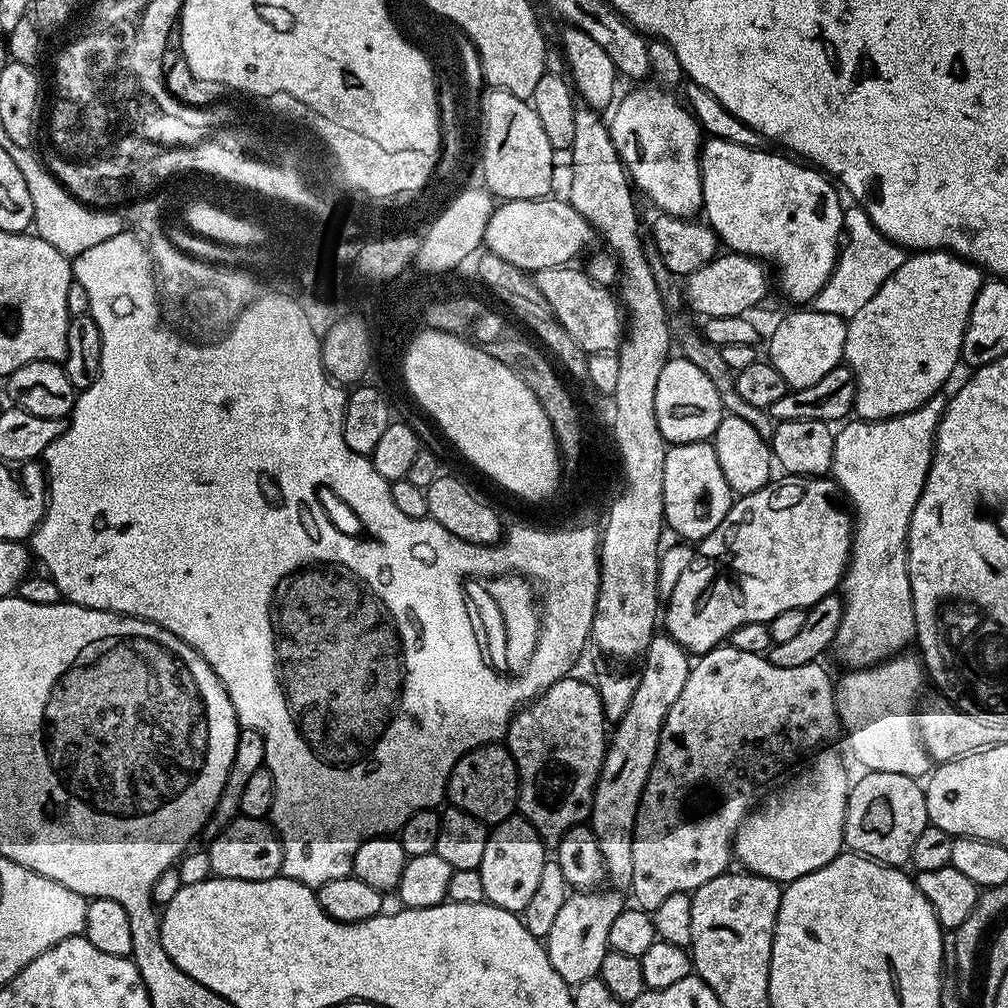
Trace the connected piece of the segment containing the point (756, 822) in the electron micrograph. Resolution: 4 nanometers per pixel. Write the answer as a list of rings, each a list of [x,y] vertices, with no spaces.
[[[830,749],[817,751],[812,758],[812,768],[802,771],[780,796],[770,797],[759,805],[760,810],[749,813],[733,840],[733,855],[741,867],[787,884],[840,855],[844,848],[845,810],[852,780],[839,754]]]

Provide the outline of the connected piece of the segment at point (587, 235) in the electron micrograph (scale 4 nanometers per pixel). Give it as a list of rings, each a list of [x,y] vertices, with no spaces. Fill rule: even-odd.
[[[564,198],[552,199],[503,201],[492,211],[483,247],[525,274],[546,270],[546,266],[571,265],[572,259],[594,240],[594,233],[572,203]]]

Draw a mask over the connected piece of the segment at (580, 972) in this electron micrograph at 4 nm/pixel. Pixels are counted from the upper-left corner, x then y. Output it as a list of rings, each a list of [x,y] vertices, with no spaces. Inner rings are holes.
[[[576,890],[569,894],[566,902],[562,902],[562,910],[557,914],[554,926],[546,937],[550,962],[554,970],[562,974],[562,978],[569,986],[597,979],[600,975],[602,960],[610,951],[608,946],[610,925],[626,907],[626,900],[623,900],[616,892],[604,891]]]

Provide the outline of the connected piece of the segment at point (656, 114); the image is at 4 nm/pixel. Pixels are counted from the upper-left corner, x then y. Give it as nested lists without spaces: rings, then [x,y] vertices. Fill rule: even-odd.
[[[632,92],[629,96],[621,95],[618,103],[615,105],[616,113],[613,114],[612,120],[610,116],[610,131],[612,133],[612,141],[618,150],[620,160],[624,163],[624,168],[628,171],[629,177],[634,185],[637,193],[645,192],[646,195],[652,199],[652,204],[663,215],[666,216],[683,216],[685,218],[692,218],[697,215],[704,207],[704,199],[702,198],[702,174],[700,173],[700,149],[702,147],[702,129],[696,117],[692,115],[691,111],[682,103],[681,97],[676,96],[672,92]]]

